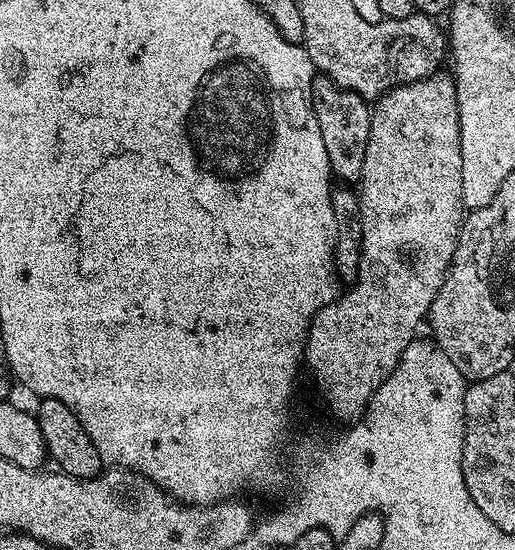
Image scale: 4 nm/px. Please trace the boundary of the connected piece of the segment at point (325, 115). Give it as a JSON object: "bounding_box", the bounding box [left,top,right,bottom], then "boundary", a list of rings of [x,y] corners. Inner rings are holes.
{"bounding_box":[312,74,372,180],"boundary":[[[317,74],[312,81],[312,108],[318,117],[318,129],[322,129],[322,141],[326,144],[326,157],[330,161],[333,176],[337,180],[359,180],[372,128],[372,107],[369,100],[353,91],[343,90],[332,79]]]}

